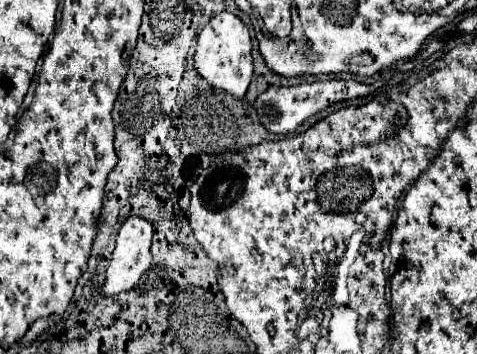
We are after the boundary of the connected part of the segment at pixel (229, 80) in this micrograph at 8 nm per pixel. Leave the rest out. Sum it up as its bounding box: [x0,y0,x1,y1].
[194,12,252,98]

